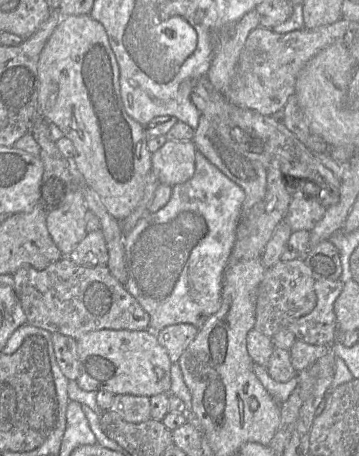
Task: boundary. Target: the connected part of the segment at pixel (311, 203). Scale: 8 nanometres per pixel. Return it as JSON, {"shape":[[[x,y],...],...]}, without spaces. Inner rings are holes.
{"shape":[[[305,192],[291,193],[292,199],[284,221],[292,232],[305,230],[310,232],[323,218],[326,208],[319,202],[318,196],[306,196]]]}

